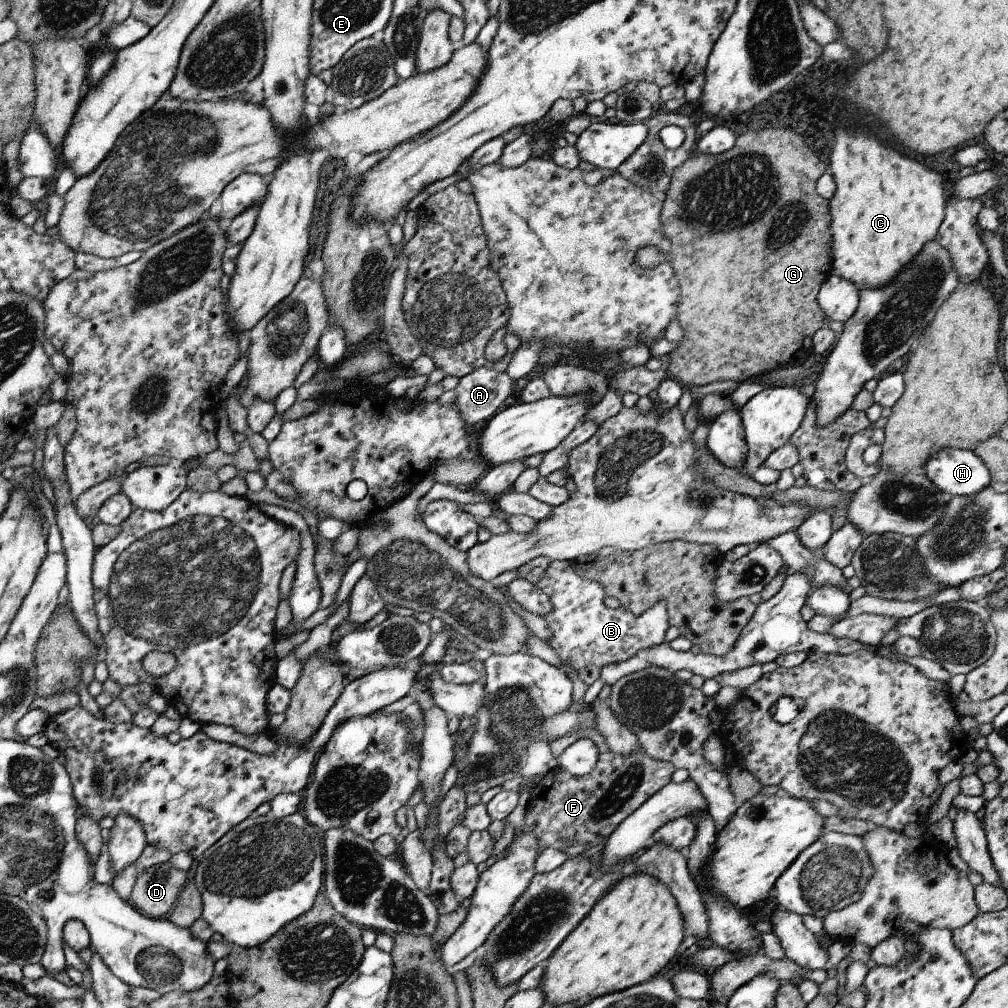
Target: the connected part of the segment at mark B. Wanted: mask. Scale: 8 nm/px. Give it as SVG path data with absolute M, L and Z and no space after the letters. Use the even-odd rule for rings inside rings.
M566 560L552 561L536 585L548 598L552 609L545 620L552 632L546 644L558 654L562 664L570 664L578 673L581 668L594 665L600 669L630 660L634 654L664 644L670 618L667 608L654 604L640 615L626 611L624 606L613 610L604 605L603 587L582 578L573 564Z

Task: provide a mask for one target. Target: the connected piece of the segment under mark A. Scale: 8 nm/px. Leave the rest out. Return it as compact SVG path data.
M478 368L456 386L458 412L466 424L477 425L496 416L506 400L515 397L515 382L505 371Z

